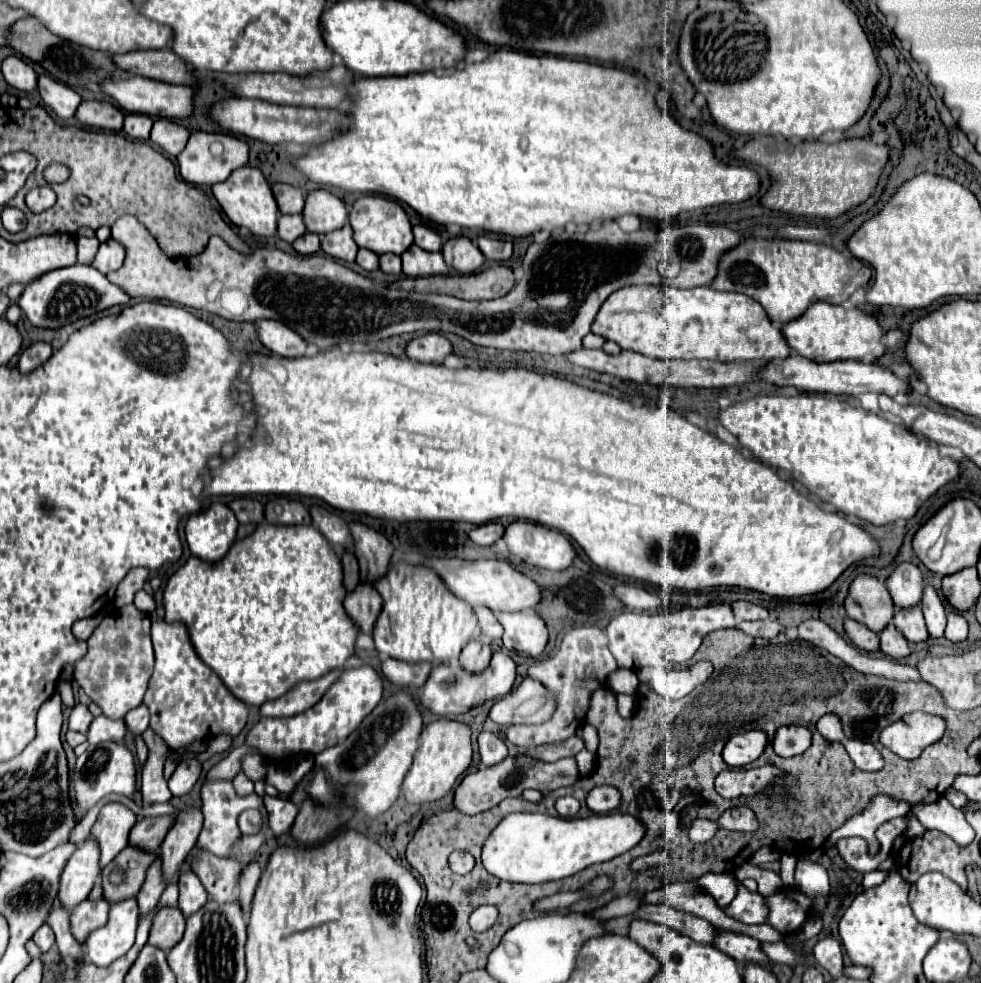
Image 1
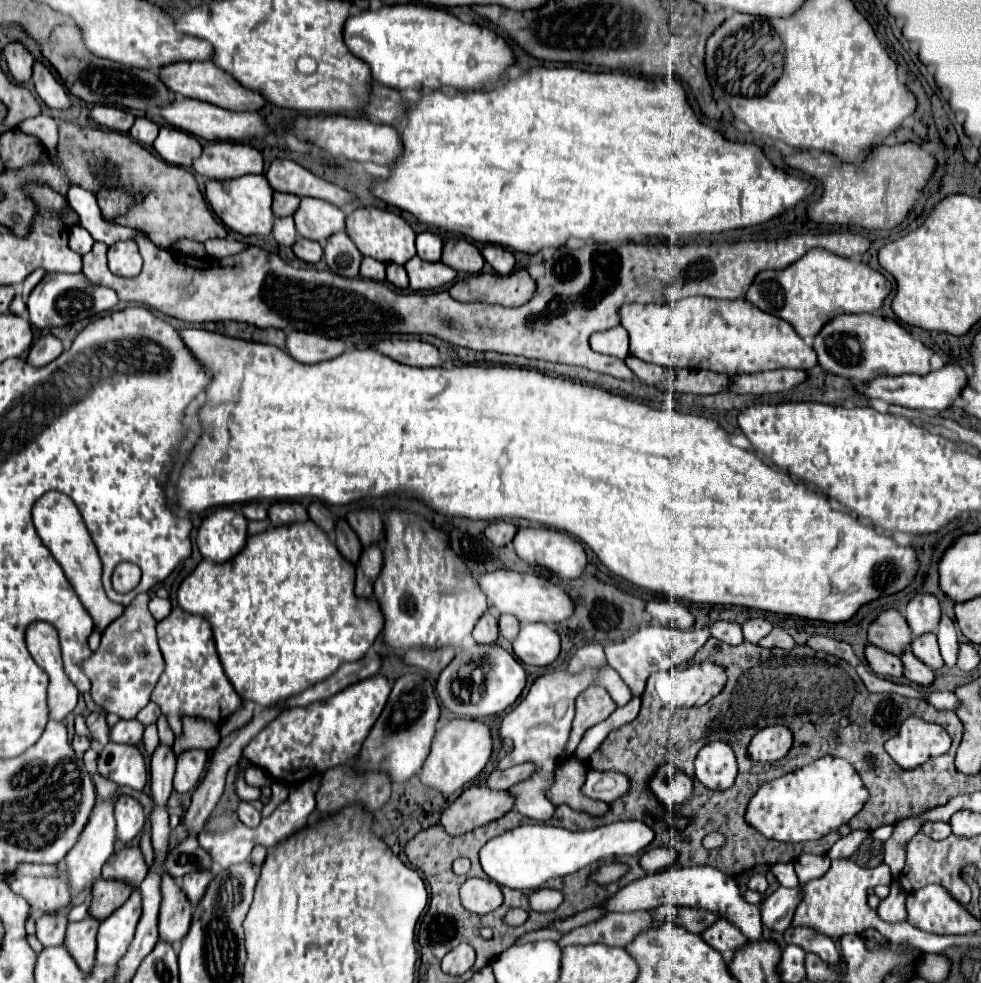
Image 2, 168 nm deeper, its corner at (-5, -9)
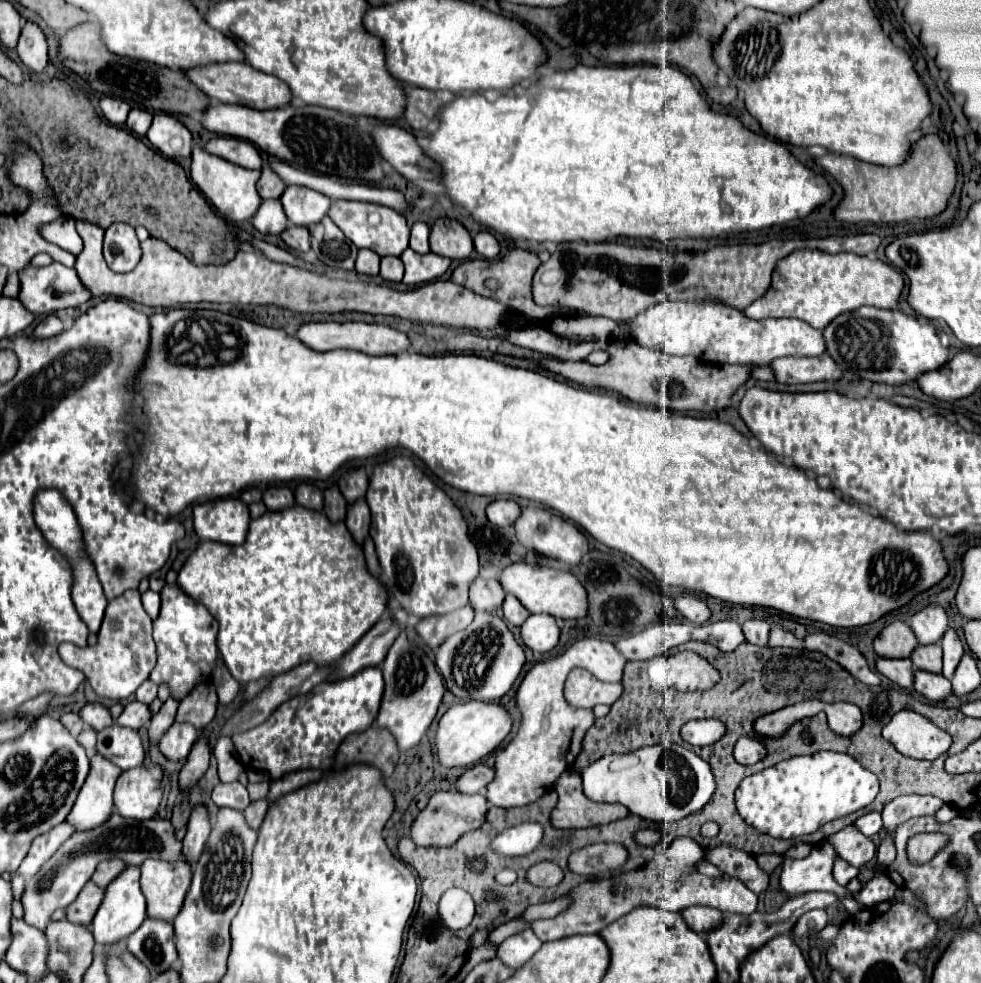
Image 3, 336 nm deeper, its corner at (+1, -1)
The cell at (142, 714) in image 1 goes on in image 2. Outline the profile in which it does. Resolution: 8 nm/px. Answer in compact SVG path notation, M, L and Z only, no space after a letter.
M149 702L139 714L137 714L137 720L141 722L141 724L153 724L157 718L161 716L161 710L157 708L157 704L153 704L153 702Z

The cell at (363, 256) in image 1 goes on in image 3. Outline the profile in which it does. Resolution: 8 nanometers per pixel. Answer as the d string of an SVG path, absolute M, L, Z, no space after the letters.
M359 250L357 262L355 262L355 272L367 274L367 276L377 276L379 274L379 256L373 250Z

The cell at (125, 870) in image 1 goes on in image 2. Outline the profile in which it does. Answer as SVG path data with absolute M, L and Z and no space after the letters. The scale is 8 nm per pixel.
M99 878L93 884L91 902L89 902L89 916L93 916L99 922L105 920L109 914L115 912L115 908L119 908L129 898L129 894L133 890L135 890L133 886L127 886L123 882Z

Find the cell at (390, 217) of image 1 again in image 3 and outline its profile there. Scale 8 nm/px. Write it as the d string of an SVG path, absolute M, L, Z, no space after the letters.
M337 200L329 208L329 218L335 220L335 224L343 228L343 232L347 232L347 236L353 240L357 248L369 248L379 256L401 256L401 252L409 246L409 226L405 218L387 206L371 202Z

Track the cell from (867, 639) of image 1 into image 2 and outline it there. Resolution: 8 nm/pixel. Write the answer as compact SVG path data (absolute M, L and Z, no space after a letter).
M869 644L865 648L865 656L875 674L879 674L883 678L901 678L903 676L903 662L899 656L881 652L881 648L875 648L873 644Z

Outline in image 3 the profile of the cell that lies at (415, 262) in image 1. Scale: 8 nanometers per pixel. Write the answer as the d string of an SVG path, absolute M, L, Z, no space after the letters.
M407 248L403 254L401 254L401 260L405 264L405 278L403 282L407 286L419 286L419 284L425 284L425 282L433 282L437 278L441 278L451 260L449 258L443 258L443 256L437 256L433 252L429 254L417 254L415 250Z

